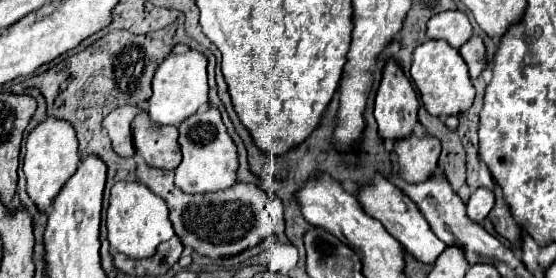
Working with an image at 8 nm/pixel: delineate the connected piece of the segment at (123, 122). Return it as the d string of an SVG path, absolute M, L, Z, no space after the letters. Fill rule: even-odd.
M125 105L125 107L113 109L111 115L103 121L103 127L107 129L107 133L111 137L113 149L121 157L133 157L135 155L133 135L131 135L131 121L139 113L141 113L141 107L137 107L137 105Z

